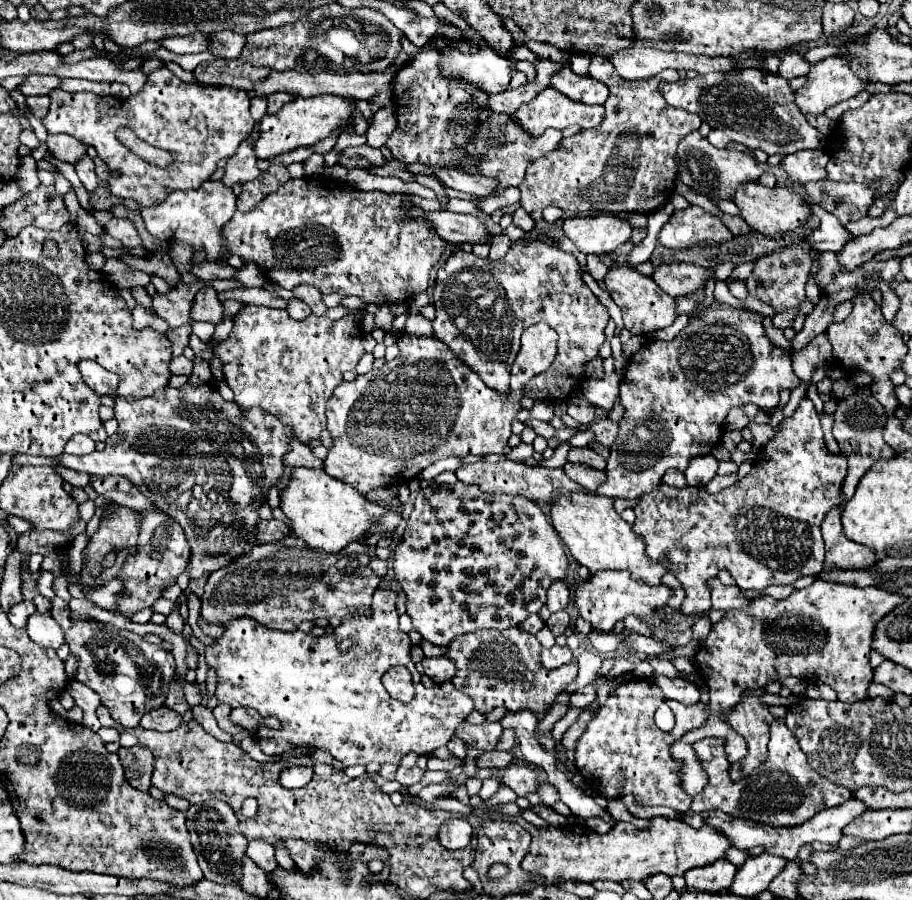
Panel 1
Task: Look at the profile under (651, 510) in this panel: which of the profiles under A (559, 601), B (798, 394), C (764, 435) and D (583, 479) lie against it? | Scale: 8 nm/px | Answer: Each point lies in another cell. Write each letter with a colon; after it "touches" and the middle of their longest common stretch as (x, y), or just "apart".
A: apart
B: touches (796, 409)
C: touches (770, 439)
D: apart

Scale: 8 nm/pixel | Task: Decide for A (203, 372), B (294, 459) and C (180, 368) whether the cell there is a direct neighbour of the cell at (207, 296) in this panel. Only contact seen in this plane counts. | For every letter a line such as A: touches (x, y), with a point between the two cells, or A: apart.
A: apart
B: apart
C: apart

